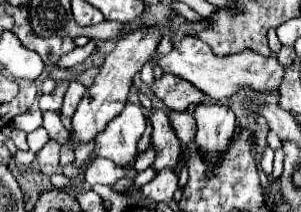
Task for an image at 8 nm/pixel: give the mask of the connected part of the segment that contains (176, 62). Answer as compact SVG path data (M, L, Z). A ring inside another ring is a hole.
M196 37L182 39L168 55L158 59L158 65L166 73L178 75L194 83L202 93L206 93L208 97L216 101L230 99L240 89L252 89L258 93L276 93L284 77L284 67L278 63L276 57L262 57L254 51L240 51L234 55L218 57L212 53L212 49L202 39L196 39Z

